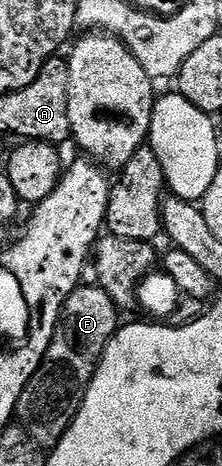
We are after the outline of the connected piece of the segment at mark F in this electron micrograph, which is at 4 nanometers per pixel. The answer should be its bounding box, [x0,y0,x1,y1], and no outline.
[17,286,120,450]

